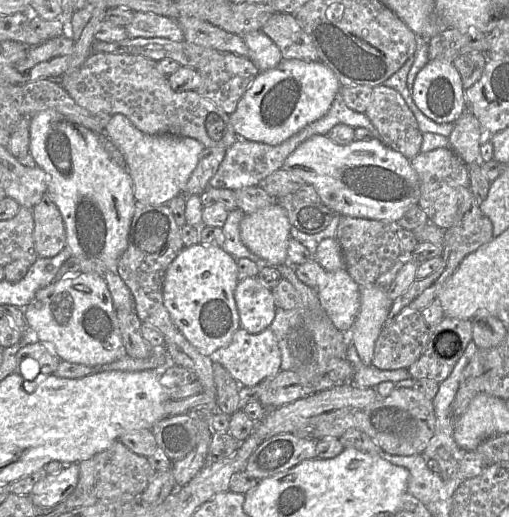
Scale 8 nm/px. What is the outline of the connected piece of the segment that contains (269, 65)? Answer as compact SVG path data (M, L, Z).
M262 30L245 34L244 40L249 49L248 58L253 61L260 72L275 68L283 60L279 47Z

